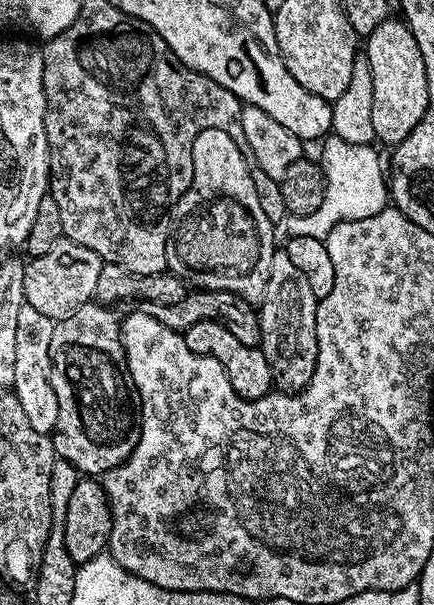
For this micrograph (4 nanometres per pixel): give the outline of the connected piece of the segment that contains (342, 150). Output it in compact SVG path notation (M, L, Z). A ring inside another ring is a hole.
M330 135L321 142L321 169L325 173L326 190L323 203L307 217L287 216L284 228L290 237L320 237L325 239L341 221L368 219L388 205L388 177L384 172L384 161L378 158L373 144L357 145L345 142L344 139Z

